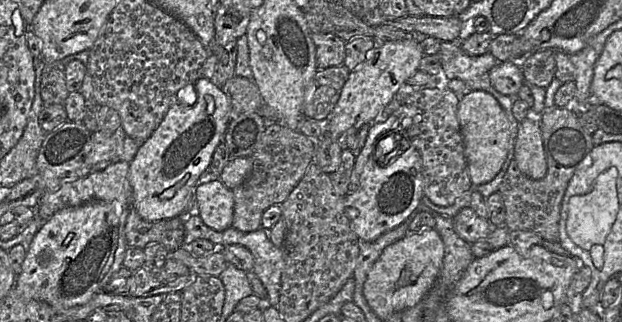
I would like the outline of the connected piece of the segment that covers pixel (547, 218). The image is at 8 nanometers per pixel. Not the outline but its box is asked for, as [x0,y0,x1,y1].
[498,105,595,243]

